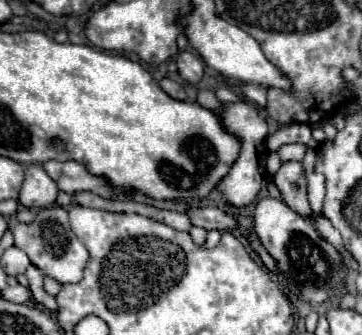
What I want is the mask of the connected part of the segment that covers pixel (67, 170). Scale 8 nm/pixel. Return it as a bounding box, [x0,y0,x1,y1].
[42,160,124,198]

